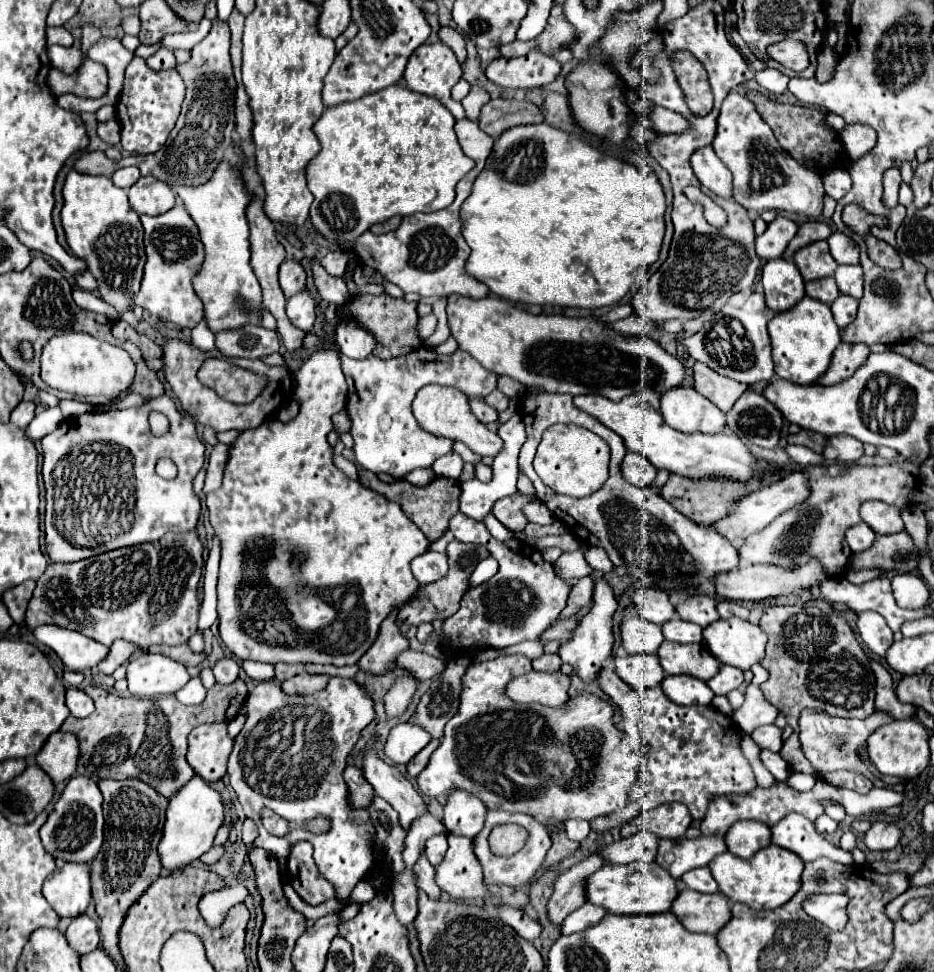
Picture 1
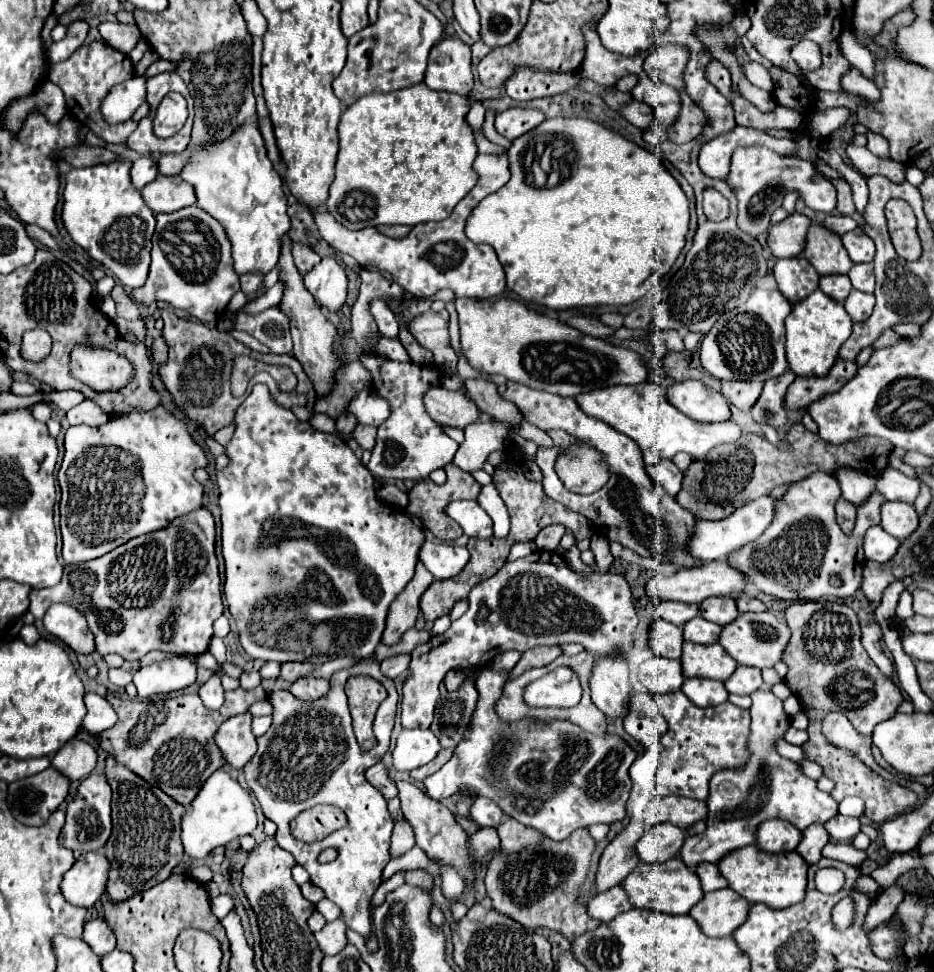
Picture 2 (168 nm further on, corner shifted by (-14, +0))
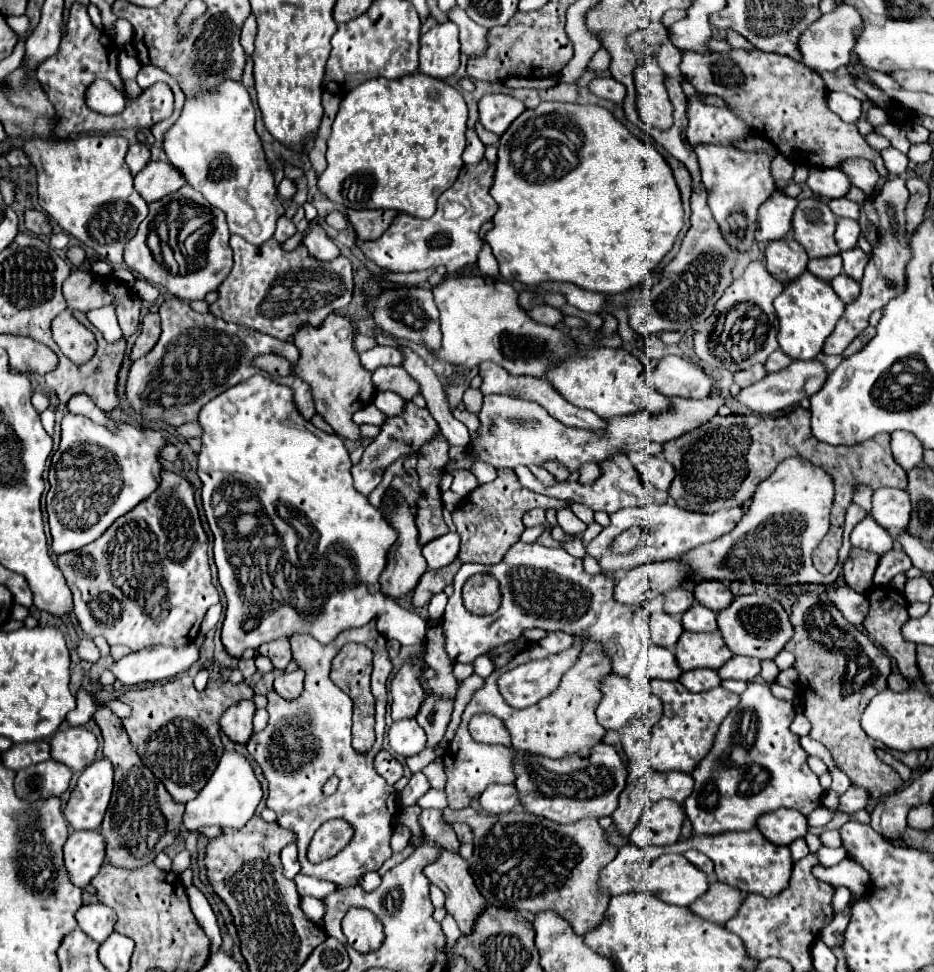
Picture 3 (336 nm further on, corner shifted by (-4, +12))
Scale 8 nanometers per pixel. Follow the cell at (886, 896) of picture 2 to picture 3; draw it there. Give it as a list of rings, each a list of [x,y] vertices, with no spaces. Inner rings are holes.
[[[850,906],[844,910],[844,912],[840,912],[840,914],[836,914],[834,918],[832,918],[832,922],[820,932],[820,940],[826,944],[826,946],[830,946],[830,948],[840,948],[840,944],[842,944],[844,940],[844,932],[846,930],[846,926],[848,926],[848,912],[850,912]]]

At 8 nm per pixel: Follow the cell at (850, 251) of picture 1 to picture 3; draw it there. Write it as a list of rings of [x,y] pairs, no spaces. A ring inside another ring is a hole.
[[[840,218],[838,228],[836,228],[836,244],[838,244],[838,248],[844,252],[844,250],[850,250],[850,248],[858,246],[860,232],[862,232],[862,228],[860,228],[858,220]]]

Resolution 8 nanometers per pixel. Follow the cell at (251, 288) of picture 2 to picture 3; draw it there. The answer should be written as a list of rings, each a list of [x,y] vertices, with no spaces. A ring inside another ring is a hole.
[[[236,234],[230,236],[230,248],[234,250],[234,268],[220,284],[218,300],[208,310],[216,318],[264,332],[278,340],[288,340],[306,324],[320,326],[326,316],[342,310],[352,300],[352,264],[344,256],[322,262],[314,260],[304,244],[286,252],[274,238],[254,246]]]

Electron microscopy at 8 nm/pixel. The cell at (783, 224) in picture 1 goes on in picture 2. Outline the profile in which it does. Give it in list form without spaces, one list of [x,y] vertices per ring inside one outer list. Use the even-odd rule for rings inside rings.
[[[792,214],[786,220],[770,226],[768,248],[776,258],[794,258],[804,250],[804,240],[810,228],[810,220],[804,214]]]

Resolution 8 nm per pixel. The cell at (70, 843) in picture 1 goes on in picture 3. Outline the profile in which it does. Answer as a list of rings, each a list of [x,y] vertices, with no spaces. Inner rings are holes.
[[[110,760],[92,762],[78,778],[76,788],[64,808],[64,816],[74,830],[96,830],[106,814],[114,788],[114,768]]]

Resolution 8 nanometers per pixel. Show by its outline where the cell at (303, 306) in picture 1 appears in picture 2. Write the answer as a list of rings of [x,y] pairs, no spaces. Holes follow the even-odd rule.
[[[322,258],[322,262],[304,276],[304,286],[328,314],[342,308],[346,300],[346,284],[346,270],[334,258]]]

